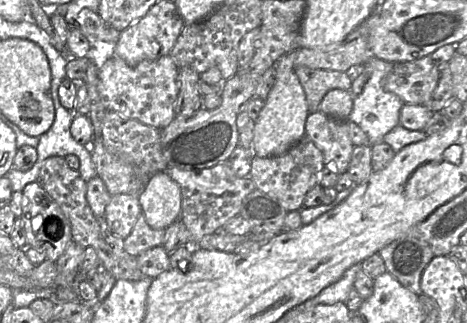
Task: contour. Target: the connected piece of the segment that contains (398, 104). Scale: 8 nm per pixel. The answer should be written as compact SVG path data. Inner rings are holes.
M373 58L357 71L368 71L369 78L361 93L354 98L353 108L348 120L357 124L368 136L369 146L383 141L383 138L394 127L400 125L400 112L404 106L403 101L395 94L383 87L386 76L392 71L395 63Z

